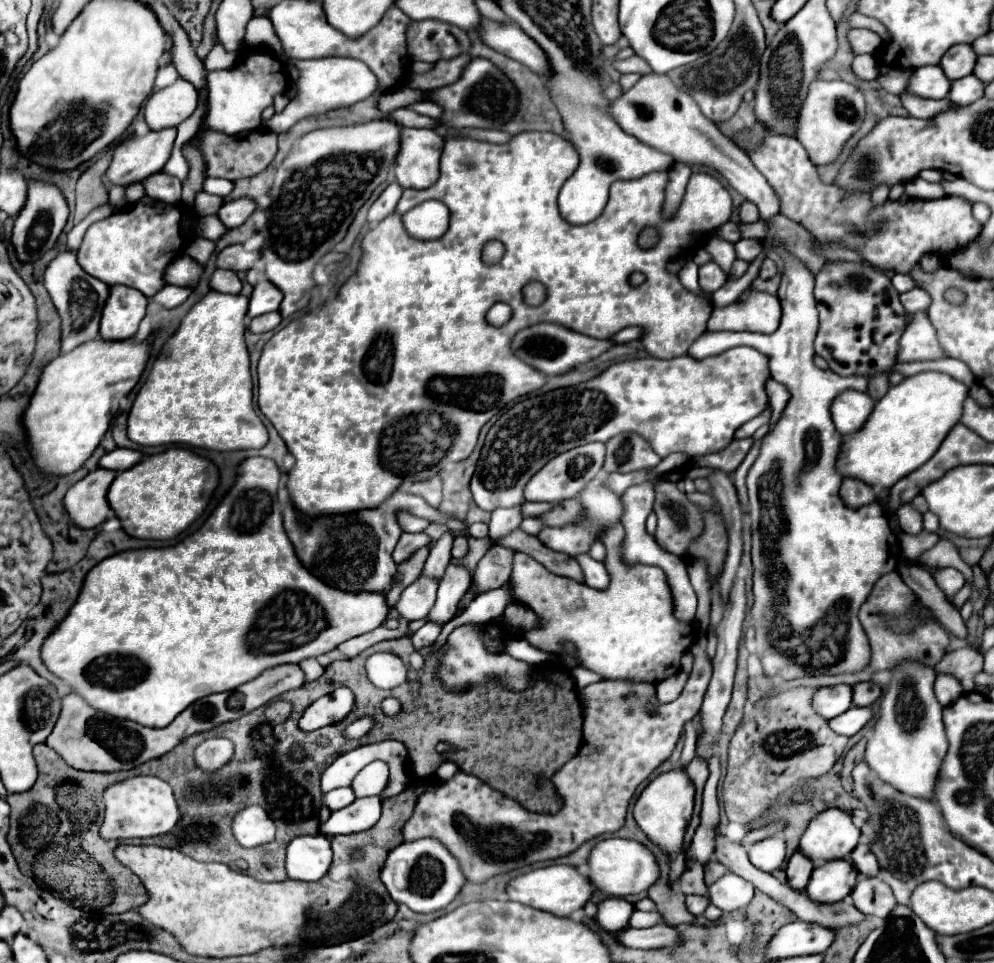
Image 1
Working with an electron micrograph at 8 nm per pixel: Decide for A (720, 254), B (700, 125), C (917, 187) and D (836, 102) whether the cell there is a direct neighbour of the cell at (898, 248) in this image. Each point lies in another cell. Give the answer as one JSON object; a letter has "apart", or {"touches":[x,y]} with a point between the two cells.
{"A":"apart","B":{"touches":[766,179]},"C":{"touches":[927,198]},"D":{"touches":[805,151]}}

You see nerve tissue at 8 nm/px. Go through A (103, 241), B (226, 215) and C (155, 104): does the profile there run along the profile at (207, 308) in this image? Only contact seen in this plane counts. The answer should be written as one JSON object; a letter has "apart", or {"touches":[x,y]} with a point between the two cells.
{"A":"apart","B":"apart","C":"apart"}

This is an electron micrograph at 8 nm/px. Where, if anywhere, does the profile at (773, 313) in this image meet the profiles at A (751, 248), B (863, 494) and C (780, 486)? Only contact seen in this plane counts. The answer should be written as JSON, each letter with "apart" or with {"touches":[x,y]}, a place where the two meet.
{"A":"apart","B":"apart","C":{"touches":[755,331]}}

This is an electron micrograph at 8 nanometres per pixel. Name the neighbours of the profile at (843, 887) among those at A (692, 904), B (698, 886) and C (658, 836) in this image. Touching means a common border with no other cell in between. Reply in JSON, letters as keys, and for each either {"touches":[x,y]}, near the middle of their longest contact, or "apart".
{"A":"apart","B":"apart","C":"apart"}

